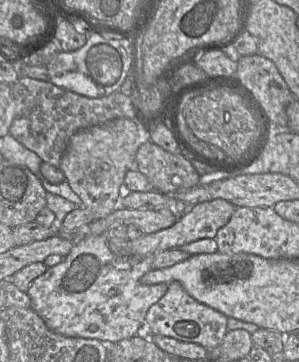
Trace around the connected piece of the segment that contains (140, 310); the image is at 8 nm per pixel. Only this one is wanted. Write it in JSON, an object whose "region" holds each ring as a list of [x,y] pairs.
{"region":[[[214,199],[198,203],[169,228],[151,234],[144,234],[136,240],[108,238],[107,232],[91,236],[74,243],[64,261],[48,268],[30,285],[27,294],[32,308],[44,320],[47,327],[66,337],[97,339],[104,343],[115,344],[143,334],[145,318],[149,308],[157,303],[168,291],[169,284],[146,285],[141,283],[144,274],[152,270],[152,263],[157,254],[204,238],[215,238],[218,230],[230,220],[236,206],[224,199]]]}

